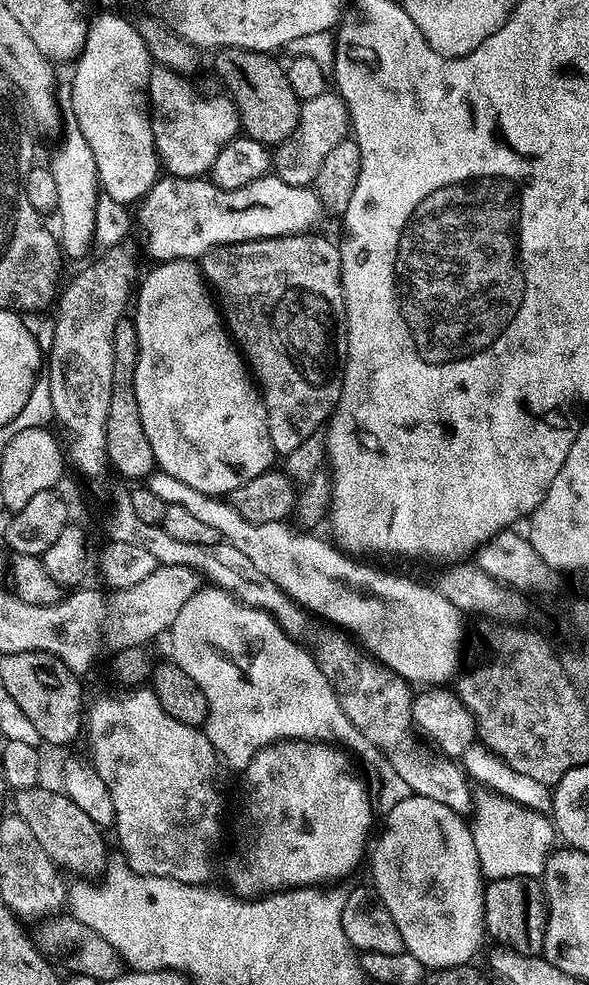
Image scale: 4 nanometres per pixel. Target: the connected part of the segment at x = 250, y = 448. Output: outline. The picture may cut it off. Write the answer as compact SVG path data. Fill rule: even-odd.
M189 258L186 260L166 260L157 263L155 267L156 269L145 280L143 277L139 281L138 291L134 296L134 308L136 304L134 323L138 334L138 346L140 347L136 373L134 374L134 390L138 398L138 410L142 414L142 426L146 430L146 438L150 438L150 450L154 450L154 458L159 471L178 478L178 482L186 482L186 486L194 486L194 490L220 498L225 494L231 494L235 488L241 488L246 482L258 478L263 472L269 471L273 467L272 459L277 459L278 453L270 442L264 398L236 341L232 339L225 325L217 301L205 281L201 265L195 259Z

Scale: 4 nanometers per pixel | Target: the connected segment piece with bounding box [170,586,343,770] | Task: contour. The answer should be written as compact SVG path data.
M200 586L193 596L178 610L170 629L172 636L171 659L199 688L207 704L207 715L202 731L211 742L217 757L232 768L247 768L252 757L268 744L281 740L328 740L336 726L336 720L343 719L339 703L328 700L324 692L324 676L321 665L304 653L273 617L266 612L244 607L233 595L220 588Z

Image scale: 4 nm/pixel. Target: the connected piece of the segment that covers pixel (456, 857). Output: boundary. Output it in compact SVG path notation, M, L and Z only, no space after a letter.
M408 794L405 797L405 800L398 801L389 810L388 817L384 820L384 833L381 834L380 841L376 844L376 849L374 849L374 844L370 852L370 860L372 856L372 880L376 883L374 891L380 897L380 903L386 906L390 918L394 918L394 926L398 926L398 934L402 934L404 951L414 954L414 958L418 958L418 962L422 962L425 969L453 968L459 964L467 964L473 959L471 956L479 950L480 943L486 940L486 929L483 925L484 890L486 884L480 875L480 863L478 862L478 854L474 850L474 838L472 837L469 821L464 821L456 813L459 811L451 804L434 802L434 798L426 798L425 796L417 796L415 794Z

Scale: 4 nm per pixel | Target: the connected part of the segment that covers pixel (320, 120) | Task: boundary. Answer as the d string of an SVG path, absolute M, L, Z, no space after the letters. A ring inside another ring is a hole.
M325 90L317 97L303 101L296 129L274 152L274 175L282 182L299 188L311 185L326 154L342 143L350 132L348 108L335 91Z

